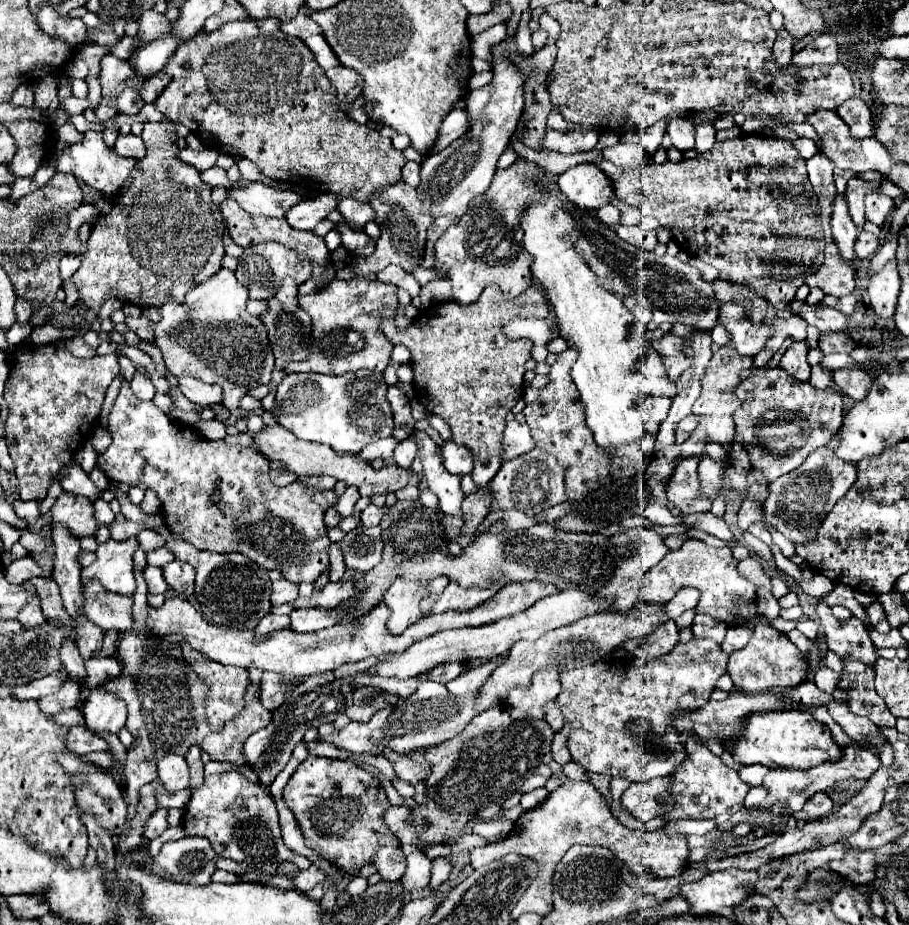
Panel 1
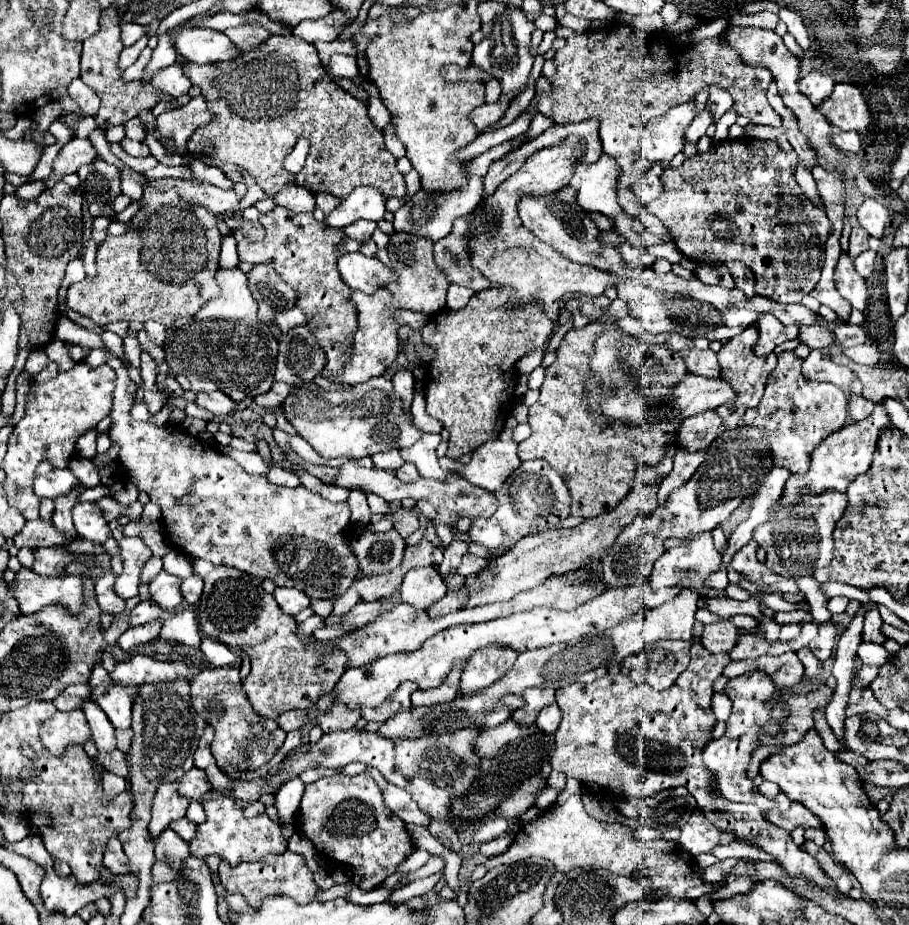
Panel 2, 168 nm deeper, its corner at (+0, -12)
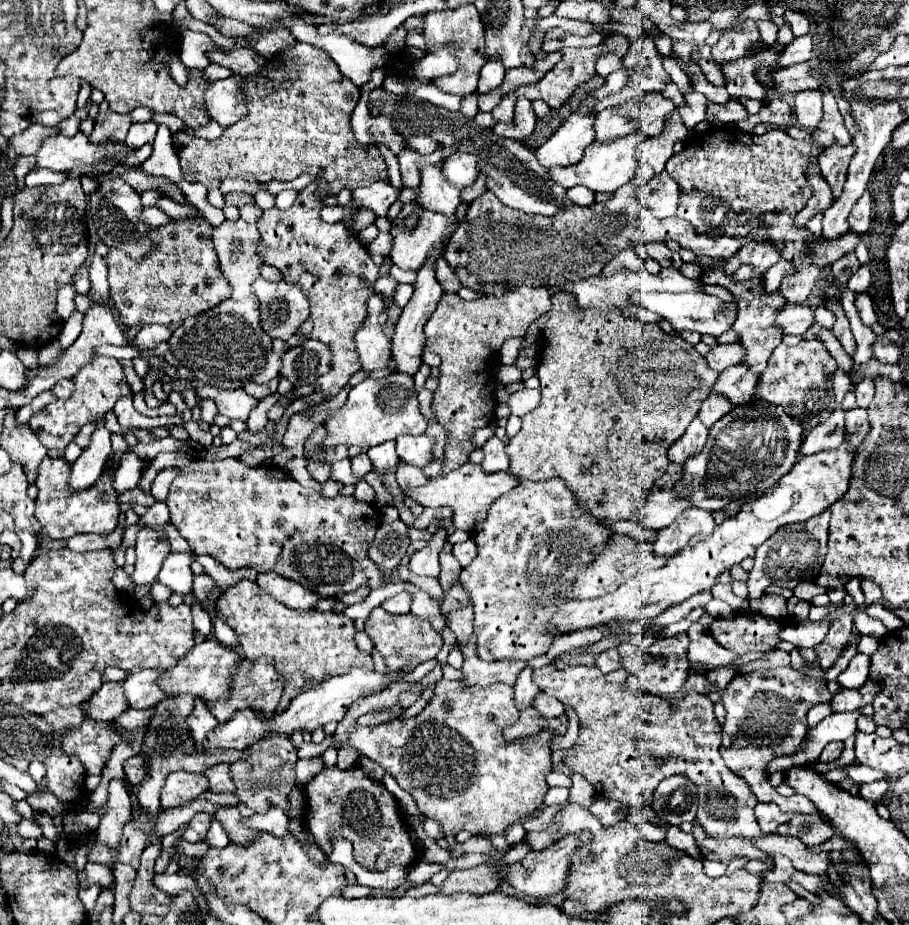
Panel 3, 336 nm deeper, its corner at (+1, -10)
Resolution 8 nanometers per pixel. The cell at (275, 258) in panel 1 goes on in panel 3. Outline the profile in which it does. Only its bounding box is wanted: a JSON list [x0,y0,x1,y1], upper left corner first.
[252,278,308,340]

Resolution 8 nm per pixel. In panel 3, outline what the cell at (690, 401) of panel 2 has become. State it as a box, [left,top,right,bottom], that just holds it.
[710,366,758,406]

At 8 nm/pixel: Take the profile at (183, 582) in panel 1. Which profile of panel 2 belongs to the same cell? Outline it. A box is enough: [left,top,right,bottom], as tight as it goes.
[181,574,203,604]

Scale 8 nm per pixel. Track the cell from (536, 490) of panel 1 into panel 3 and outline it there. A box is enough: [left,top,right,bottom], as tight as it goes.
[460,478,612,662]

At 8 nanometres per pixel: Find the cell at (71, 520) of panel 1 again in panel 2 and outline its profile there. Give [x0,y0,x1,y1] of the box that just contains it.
[73,502,111,544]

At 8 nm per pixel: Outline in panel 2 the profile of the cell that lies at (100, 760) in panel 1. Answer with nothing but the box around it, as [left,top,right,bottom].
[102,771,126,804]

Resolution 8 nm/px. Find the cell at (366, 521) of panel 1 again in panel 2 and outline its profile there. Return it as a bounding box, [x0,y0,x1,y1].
[391,508,419,538]

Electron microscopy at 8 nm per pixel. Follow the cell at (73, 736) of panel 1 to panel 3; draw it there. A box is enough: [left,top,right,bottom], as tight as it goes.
[124,756,146,784]

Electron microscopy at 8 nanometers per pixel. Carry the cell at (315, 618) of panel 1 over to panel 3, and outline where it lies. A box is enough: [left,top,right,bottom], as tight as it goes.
[380,592,410,614]

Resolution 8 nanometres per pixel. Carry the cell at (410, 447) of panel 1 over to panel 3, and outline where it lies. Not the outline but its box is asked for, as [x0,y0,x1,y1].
[396,462,428,488]

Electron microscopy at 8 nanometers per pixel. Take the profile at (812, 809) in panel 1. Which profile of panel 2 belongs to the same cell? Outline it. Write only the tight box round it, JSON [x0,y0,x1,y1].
[764,802,819,830]

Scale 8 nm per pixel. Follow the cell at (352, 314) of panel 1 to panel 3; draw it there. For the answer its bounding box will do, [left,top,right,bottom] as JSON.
[356,296,392,372]

